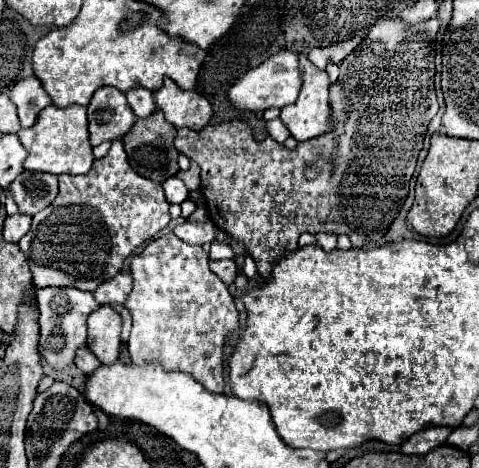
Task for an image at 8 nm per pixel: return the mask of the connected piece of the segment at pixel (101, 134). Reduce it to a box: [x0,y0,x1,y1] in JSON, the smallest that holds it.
[87,87,135,145]

